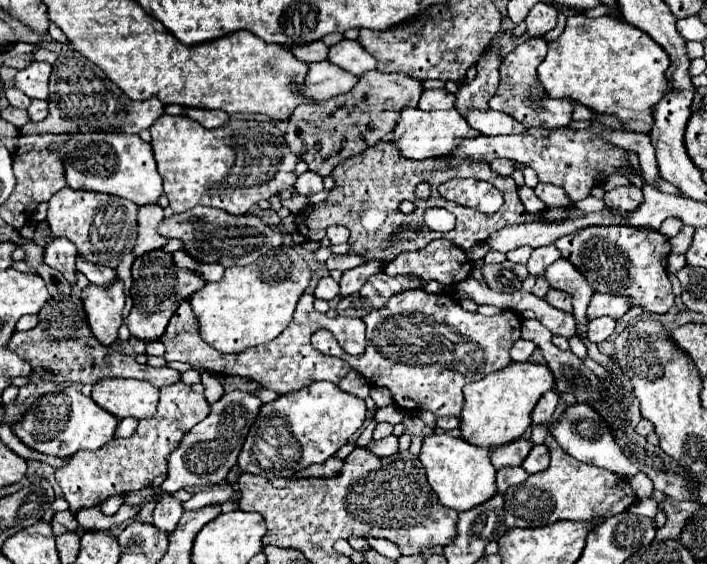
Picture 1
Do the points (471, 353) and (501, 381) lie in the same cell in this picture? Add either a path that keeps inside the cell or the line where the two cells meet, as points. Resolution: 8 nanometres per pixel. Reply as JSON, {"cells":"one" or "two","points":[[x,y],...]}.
{"cells":"two","points":[[459,418],[464,403],[463,389],[465,385],[500,371],[512,362]]}

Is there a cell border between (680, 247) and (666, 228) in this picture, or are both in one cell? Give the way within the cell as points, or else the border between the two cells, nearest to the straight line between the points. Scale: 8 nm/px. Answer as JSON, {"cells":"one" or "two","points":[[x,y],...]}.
{"cells":"two","points":[[668,238],[675,237],[675,235],[677,235],[677,233],[679,233],[679,231],[681,231],[681,229],[684,226]]}

